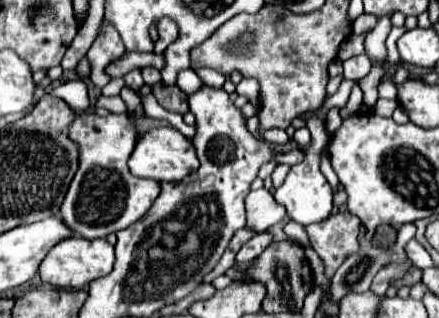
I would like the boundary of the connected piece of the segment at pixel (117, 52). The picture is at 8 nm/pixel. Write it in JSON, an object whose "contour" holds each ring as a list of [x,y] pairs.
{"contour":[[[108,23],[102,25],[100,29],[102,33],[96,37],[94,45],[90,47],[90,51],[86,53],[88,61],[90,61],[90,79],[96,87],[104,87],[110,77],[104,73],[104,67],[116,59],[120,59],[126,49],[124,49],[124,43],[120,39],[120,35],[116,35],[116,29]]]}

